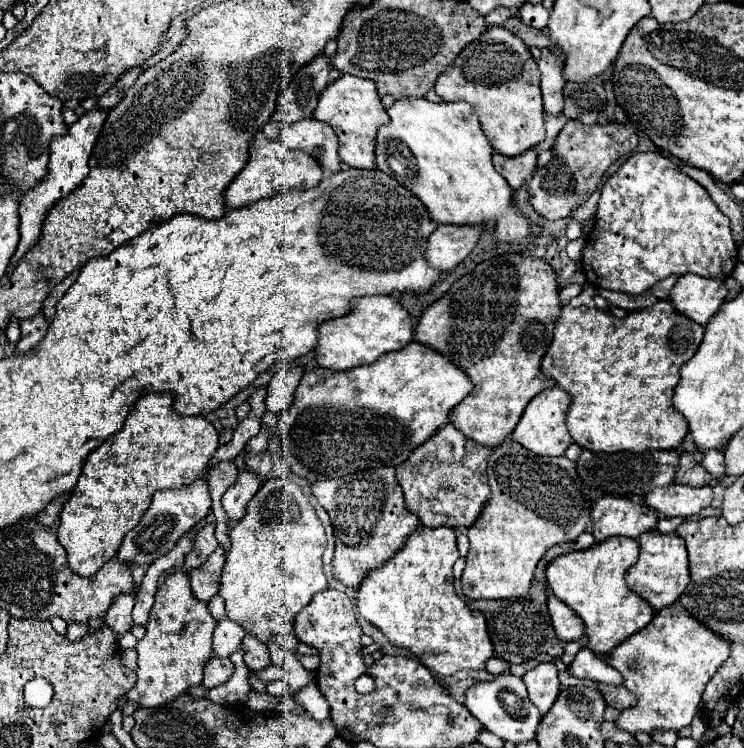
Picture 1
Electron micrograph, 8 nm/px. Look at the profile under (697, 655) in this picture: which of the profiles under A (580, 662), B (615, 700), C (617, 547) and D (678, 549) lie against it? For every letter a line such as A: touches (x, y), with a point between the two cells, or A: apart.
A: touches (614, 668)
B: touches (632, 694)
C: touches (631, 636)
D: touches (666, 605)

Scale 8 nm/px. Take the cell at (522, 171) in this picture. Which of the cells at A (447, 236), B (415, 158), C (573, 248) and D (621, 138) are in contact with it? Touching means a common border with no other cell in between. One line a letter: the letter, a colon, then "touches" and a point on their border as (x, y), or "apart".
A: apart
B: touches (499, 172)
C: apart
D: touches (531, 176)

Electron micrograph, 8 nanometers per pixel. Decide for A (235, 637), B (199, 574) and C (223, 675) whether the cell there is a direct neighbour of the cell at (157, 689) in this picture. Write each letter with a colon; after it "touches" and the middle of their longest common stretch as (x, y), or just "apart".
A: touches (211, 639)
B: touches (193, 592)
C: touches (203, 669)

